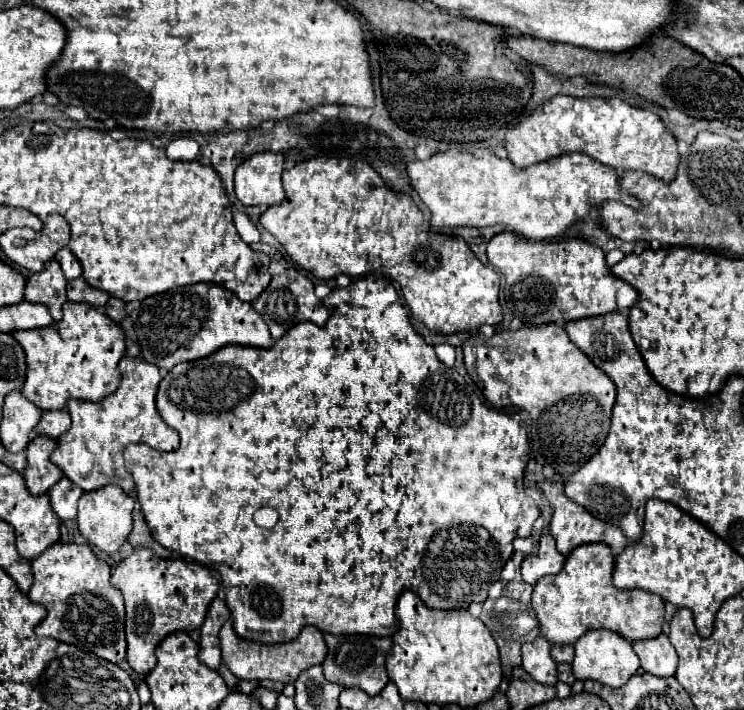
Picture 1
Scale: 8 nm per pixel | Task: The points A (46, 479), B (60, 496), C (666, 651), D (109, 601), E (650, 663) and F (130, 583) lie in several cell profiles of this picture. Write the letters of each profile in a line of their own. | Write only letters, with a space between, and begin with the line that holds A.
A
B
C E
D
F

